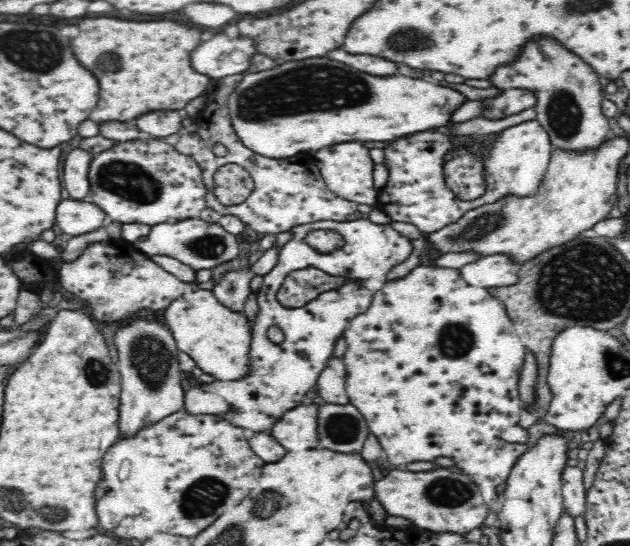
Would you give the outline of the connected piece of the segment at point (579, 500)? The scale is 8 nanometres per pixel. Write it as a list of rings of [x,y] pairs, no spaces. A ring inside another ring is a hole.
[[[564,466],[562,470],[562,494],[565,510],[572,516],[585,514],[586,490],[582,482],[582,469],[577,466]]]

